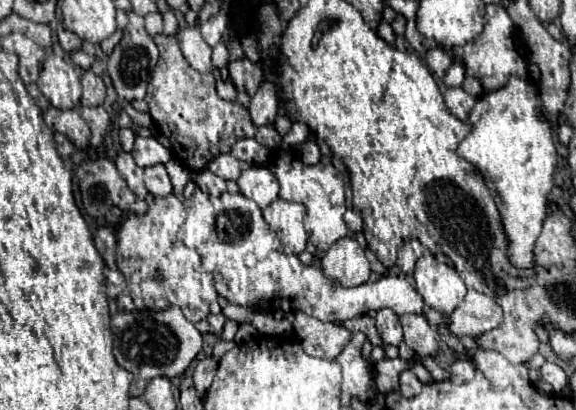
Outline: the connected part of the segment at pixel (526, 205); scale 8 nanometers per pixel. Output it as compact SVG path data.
M512 75L504 87L486 91L478 97L470 111L468 125L472 131L458 145L456 153L482 173L486 187L496 201L508 237L508 261L518 269L532 269L534 245L548 213L548 195L554 187L558 163L554 131L546 119L538 85L530 79Z

